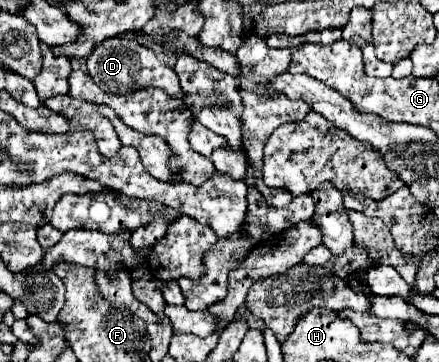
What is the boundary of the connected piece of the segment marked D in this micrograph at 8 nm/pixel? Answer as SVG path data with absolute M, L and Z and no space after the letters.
M115 36L95 46L91 56L87 58L87 72L101 90L111 94L131 94L135 90L157 86L157 88L169 90L171 97L185 100L175 70L165 66L151 48L141 46L137 40L131 40L131 38Z

